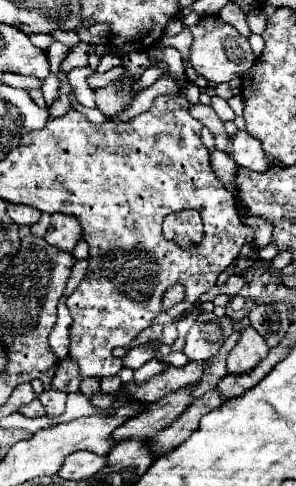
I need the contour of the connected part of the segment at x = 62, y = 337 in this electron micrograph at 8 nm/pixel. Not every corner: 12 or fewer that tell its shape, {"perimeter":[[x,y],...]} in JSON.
{"perimeter":[[65,296],[59,300],[59,318],[49,334],[51,352],[63,360],[69,348],[71,316]]}

